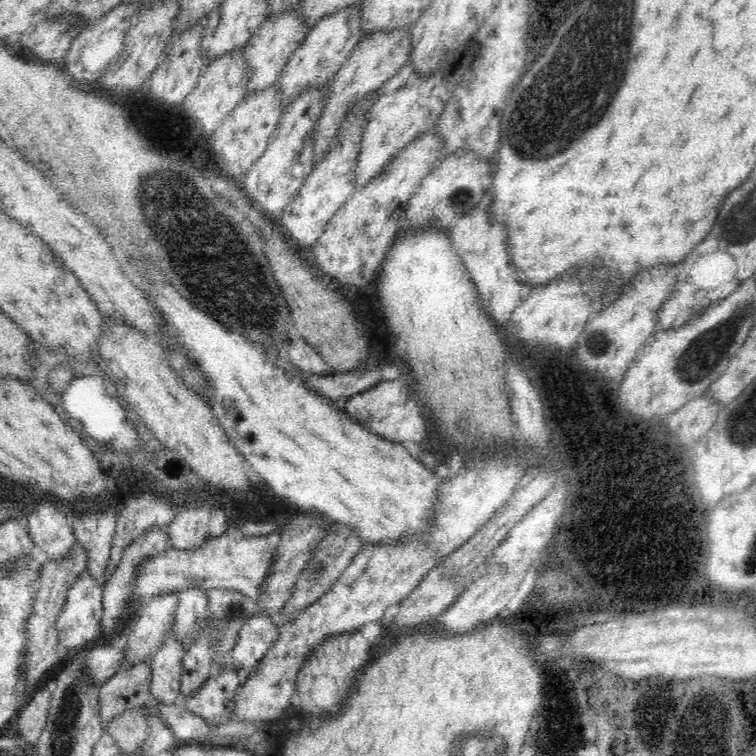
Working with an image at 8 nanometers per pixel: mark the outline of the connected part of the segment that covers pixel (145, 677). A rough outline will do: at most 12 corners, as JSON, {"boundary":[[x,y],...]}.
{"boundary":[[151,659],[122,666],[99,690],[100,721],[146,704]]}

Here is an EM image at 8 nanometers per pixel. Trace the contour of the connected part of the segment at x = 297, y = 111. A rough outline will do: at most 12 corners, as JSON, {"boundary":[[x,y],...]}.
{"boundary":[[330,84],[281,113],[246,174],[252,202],[279,220],[310,175]]}

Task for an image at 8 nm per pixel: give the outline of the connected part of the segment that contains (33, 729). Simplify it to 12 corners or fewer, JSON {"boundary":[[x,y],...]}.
{"boundary":[[52,687],[20,707],[12,731],[37,745],[46,727]]}

